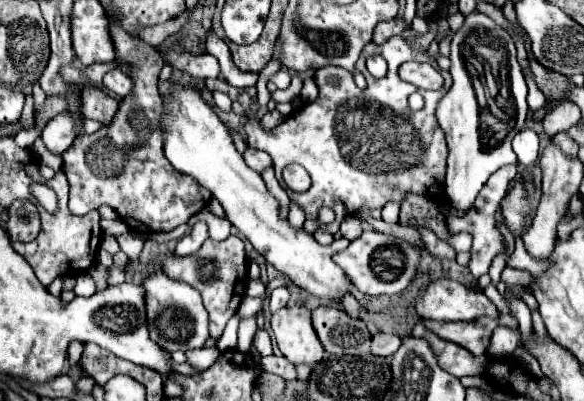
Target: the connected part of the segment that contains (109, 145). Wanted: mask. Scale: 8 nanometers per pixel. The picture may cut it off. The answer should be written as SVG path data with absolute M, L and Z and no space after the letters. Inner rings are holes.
M112 19L110 35L114 39L116 59L132 67L134 91L122 99L112 125L104 125L94 135L82 133L62 153L62 171L70 183L70 211L74 215L86 215L100 205L110 205L130 229L144 235L166 233L204 209L212 195L198 181L176 171L164 155L162 125L158 125L158 113L162 113L158 73L164 61L158 49L134 39Z

